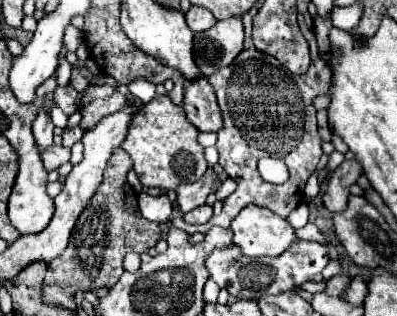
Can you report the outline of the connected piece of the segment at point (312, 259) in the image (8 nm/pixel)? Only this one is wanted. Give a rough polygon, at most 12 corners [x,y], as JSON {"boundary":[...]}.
{"boundary":[[308,240],[284,256],[244,256],[232,244],[206,270],[238,300],[288,292],[328,264]]}

